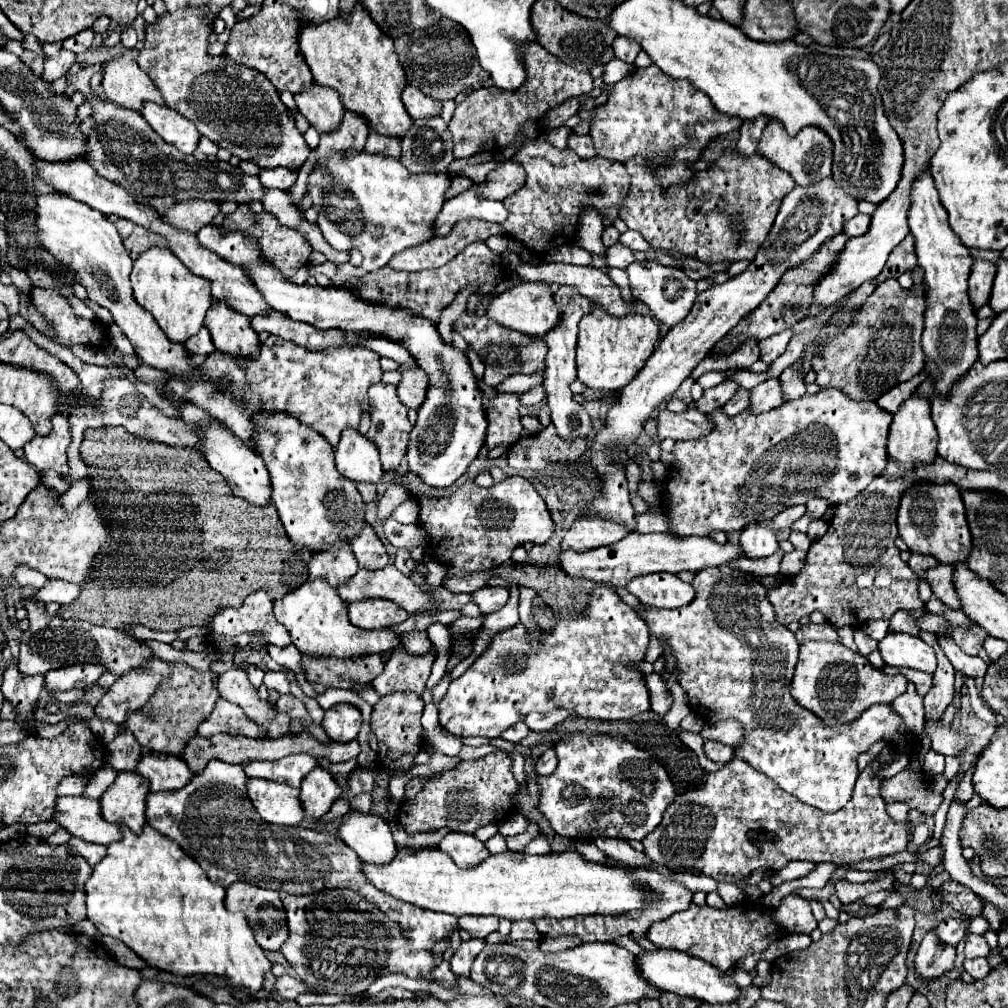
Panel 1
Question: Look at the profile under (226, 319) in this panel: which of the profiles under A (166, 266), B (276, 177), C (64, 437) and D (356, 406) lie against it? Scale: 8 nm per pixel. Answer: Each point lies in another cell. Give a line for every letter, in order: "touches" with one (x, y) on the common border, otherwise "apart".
A: touches (204, 314)
B: apart
C: apart
D: touches (240, 355)

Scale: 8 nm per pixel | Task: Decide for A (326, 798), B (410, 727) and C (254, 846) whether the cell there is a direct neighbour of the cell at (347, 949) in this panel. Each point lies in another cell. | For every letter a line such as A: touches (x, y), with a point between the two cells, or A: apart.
A: apart
B: apart
C: touches (378, 911)

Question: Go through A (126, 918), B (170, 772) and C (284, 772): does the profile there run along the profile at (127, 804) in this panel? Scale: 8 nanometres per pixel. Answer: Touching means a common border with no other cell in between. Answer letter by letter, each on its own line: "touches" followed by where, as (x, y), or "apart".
A: touches (132, 831)
B: touches (145, 778)
C: apart

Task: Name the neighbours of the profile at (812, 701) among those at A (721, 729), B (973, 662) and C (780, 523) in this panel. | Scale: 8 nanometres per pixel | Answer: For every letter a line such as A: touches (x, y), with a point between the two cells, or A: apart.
A: apart
B: apart
C: apart

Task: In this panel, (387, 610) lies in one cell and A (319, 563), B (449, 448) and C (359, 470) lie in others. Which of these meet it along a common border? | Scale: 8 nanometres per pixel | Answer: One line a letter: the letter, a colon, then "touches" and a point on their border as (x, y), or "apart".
A: apart
B: apart
C: apart

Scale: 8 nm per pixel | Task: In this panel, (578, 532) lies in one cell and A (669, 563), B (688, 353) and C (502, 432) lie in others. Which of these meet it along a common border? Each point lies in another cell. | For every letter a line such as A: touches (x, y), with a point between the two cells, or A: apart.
A: touches (595, 547)
B: touches (608, 519)
C: apart

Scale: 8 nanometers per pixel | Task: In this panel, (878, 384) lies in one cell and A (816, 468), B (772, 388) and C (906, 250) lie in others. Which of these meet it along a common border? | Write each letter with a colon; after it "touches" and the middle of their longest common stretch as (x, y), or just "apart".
A: touches (848, 396)
B: apart
C: touches (886, 280)

